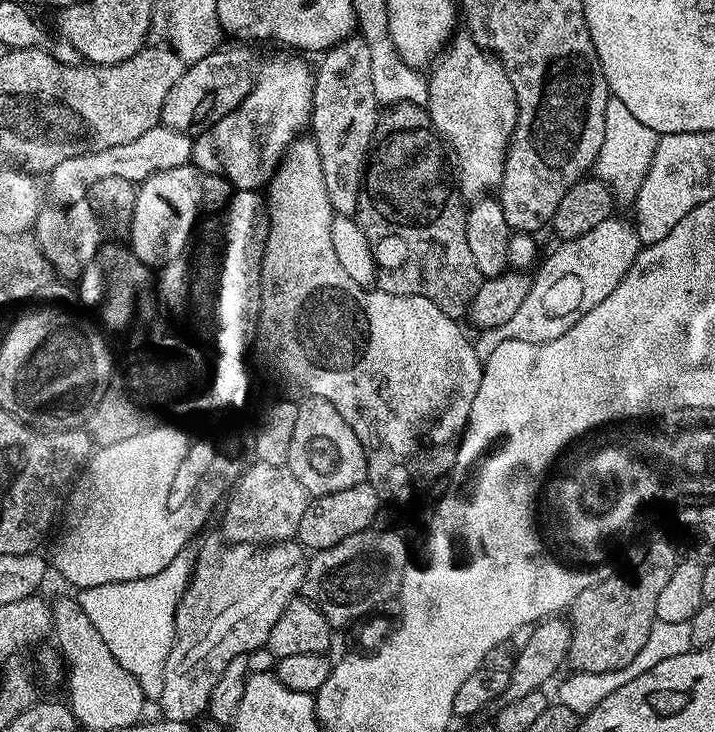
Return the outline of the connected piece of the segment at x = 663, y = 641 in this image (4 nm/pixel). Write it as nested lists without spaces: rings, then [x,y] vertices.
[[[656,620],[649,632],[648,639],[646,639],[645,646],[639,650],[638,656],[625,668],[609,672],[589,670],[589,672],[576,672],[573,676],[566,677],[560,684],[559,707],[569,708],[577,714],[593,712],[602,701],[610,698],[610,694],[622,690],[622,686],[626,686],[626,682],[638,678],[638,674],[646,674],[650,670],[654,670],[654,666],[658,666],[658,662],[666,662],[666,658],[678,658],[678,654],[686,654],[693,651],[693,648],[691,623]]]

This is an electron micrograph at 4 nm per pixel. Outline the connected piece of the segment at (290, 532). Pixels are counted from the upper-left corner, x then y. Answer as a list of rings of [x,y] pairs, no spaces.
[[[252,462],[249,468],[247,465],[241,471],[223,505],[223,539],[233,544],[253,546],[291,541],[298,530],[298,522],[302,522],[302,514],[306,514],[309,499],[308,491],[298,482],[298,478],[294,478],[294,474],[288,472],[287,467]]]

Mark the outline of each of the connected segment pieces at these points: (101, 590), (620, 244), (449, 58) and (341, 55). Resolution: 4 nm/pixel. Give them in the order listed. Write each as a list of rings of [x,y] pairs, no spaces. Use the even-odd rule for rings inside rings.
[[[189,546],[178,550],[178,554],[171,556],[170,566],[153,576],[127,580],[126,582],[110,582],[106,586],[90,586],[81,588],[78,599],[82,610],[86,612],[86,618],[94,622],[94,630],[102,634],[102,642],[110,649],[110,654],[118,658],[122,670],[134,674],[134,678],[142,686],[145,697],[149,701],[159,701],[162,694],[162,678],[166,670],[166,658],[172,649],[172,643],[176,641],[176,607],[180,604],[180,595],[188,588],[188,582],[192,579],[192,571],[196,568],[197,549]]]
[[[606,219],[598,226],[594,226],[594,230],[573,240],[563,241],[559,245],[561,248],[553,256],[545,258],[544,265],[532,276],[530,294],[526,294],[526,302],[522,302],[522,306],[516,311],[514,318],[510,318],[510,322],[504,324],[503,339],[524,340],[527,344],[547,344],[549,340],[566,334],[566,330],[574,327],[587,312],[594,310],[594,306],[598,306],[602,302],[602,298],[606,298],[612,293],[614,286],[618,286],[618,282],[622,282],[622,278],[630,270],[634,258],[642,251],[641,242],[636,237],[635,227],[629,221],[627,224],[624,220],[616,219]]]
[[[456,34],[439,53],[427,77],[426,111],[450,152],[452,147],[455,167],[460,167],[458,182],[474,182],[485,194],[491,193],[504,177],[508,143],[516,129],[516,95],[504,63],[478,47],[471,36]]]
[[[349,38],[335,44],[323,53],[324,60],[315,69],[316,85],[312,103],[311,139],[316,141],[324,184],[329,190],[336,188],[359,189],[364,183],[366,165],[370,159],[370,149],[378,135],[378,125],[382,115],[382,105],[374,98],[374,74],[370,74],[370,46],[362,38]]]

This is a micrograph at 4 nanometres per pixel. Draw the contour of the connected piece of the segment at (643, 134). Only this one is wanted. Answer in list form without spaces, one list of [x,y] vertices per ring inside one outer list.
[[[614,98],[606,102],[606,122],[602,134],[602,148],[594,165],[595,179],[608,186],[617,201],[631,205],[635,201],[638,190],[644,181],[646,170],[654,158],[658,133],[650,130],[650,126],[642,126],[626,105]]]

